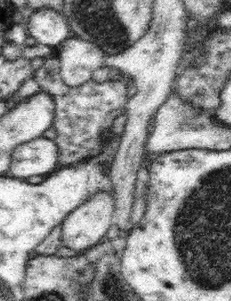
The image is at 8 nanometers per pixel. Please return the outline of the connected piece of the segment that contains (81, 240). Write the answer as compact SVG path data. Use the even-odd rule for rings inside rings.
M97 192L72 210L61 225L61 246L79 253L95 247L114 224L113 192Z

